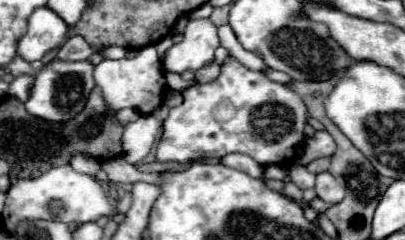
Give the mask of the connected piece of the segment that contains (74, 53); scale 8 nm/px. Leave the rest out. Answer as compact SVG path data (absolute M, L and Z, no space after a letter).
M71 36L63 42L63 46L57 52L57 60L67 60L67 62L79 62L79 60L87 60L91 54L94 54L93 49L83 36Z

